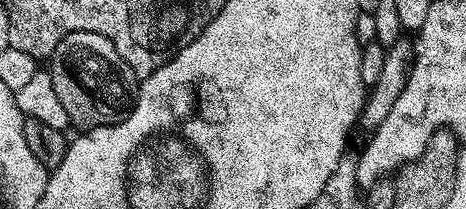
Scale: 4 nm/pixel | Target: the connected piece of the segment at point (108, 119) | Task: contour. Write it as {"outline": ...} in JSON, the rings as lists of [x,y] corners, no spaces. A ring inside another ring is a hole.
{"outline":[[[74,32],[57,42],[49,57],[49,71],[57,98],[65,106],[71,124],[79,130],[120,124],[135,107],[140,81],[135,72],[117,54],[117,46],[101,34]]]}

